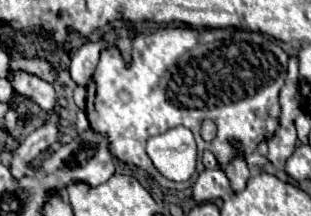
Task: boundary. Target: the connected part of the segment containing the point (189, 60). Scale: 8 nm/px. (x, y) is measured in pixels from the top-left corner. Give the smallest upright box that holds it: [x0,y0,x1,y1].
[86,28,288,190]

